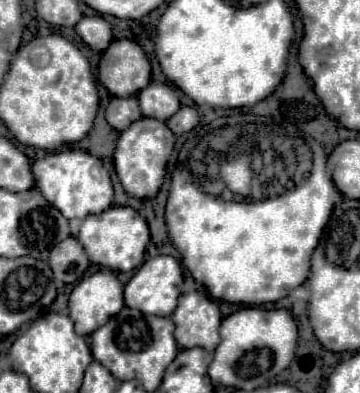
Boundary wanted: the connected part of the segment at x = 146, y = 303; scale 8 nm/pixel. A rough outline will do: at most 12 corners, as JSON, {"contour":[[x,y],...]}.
{"contour":[[170,255],[152,257],[124,287],[124,303],[148,315],[176,309],[184,283]]}

